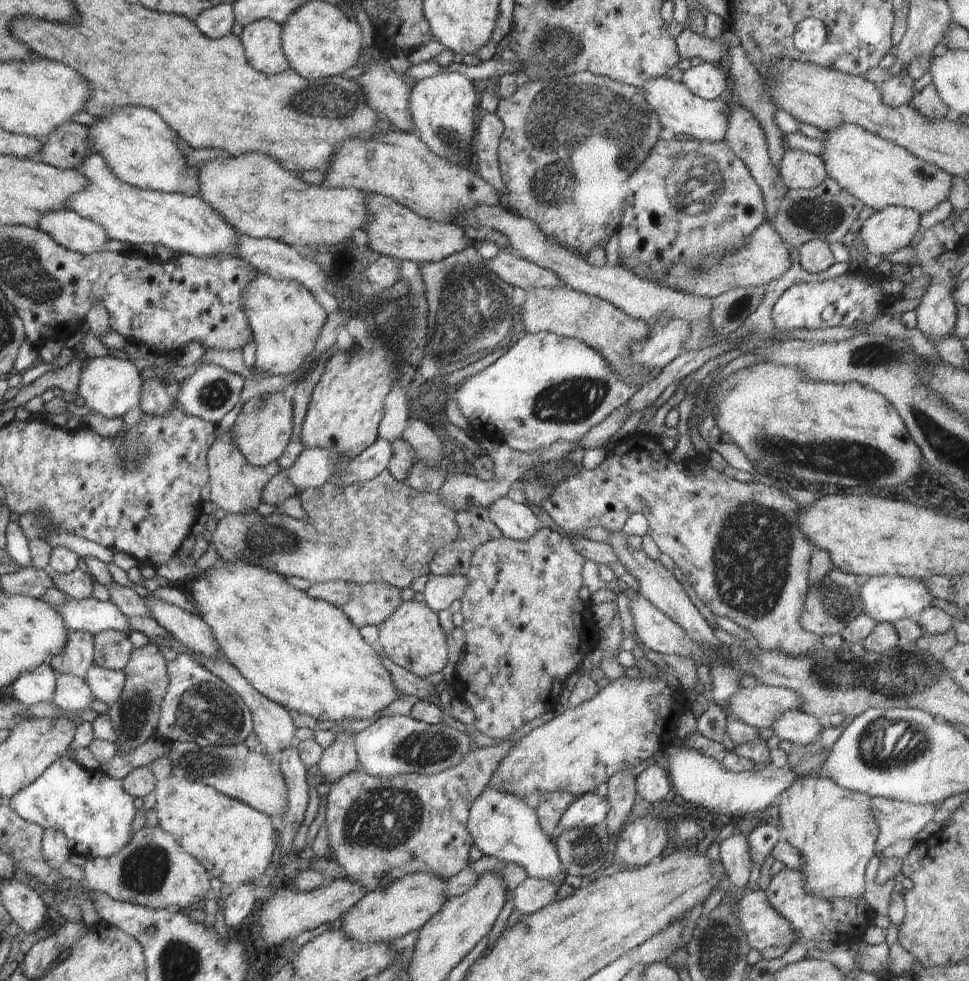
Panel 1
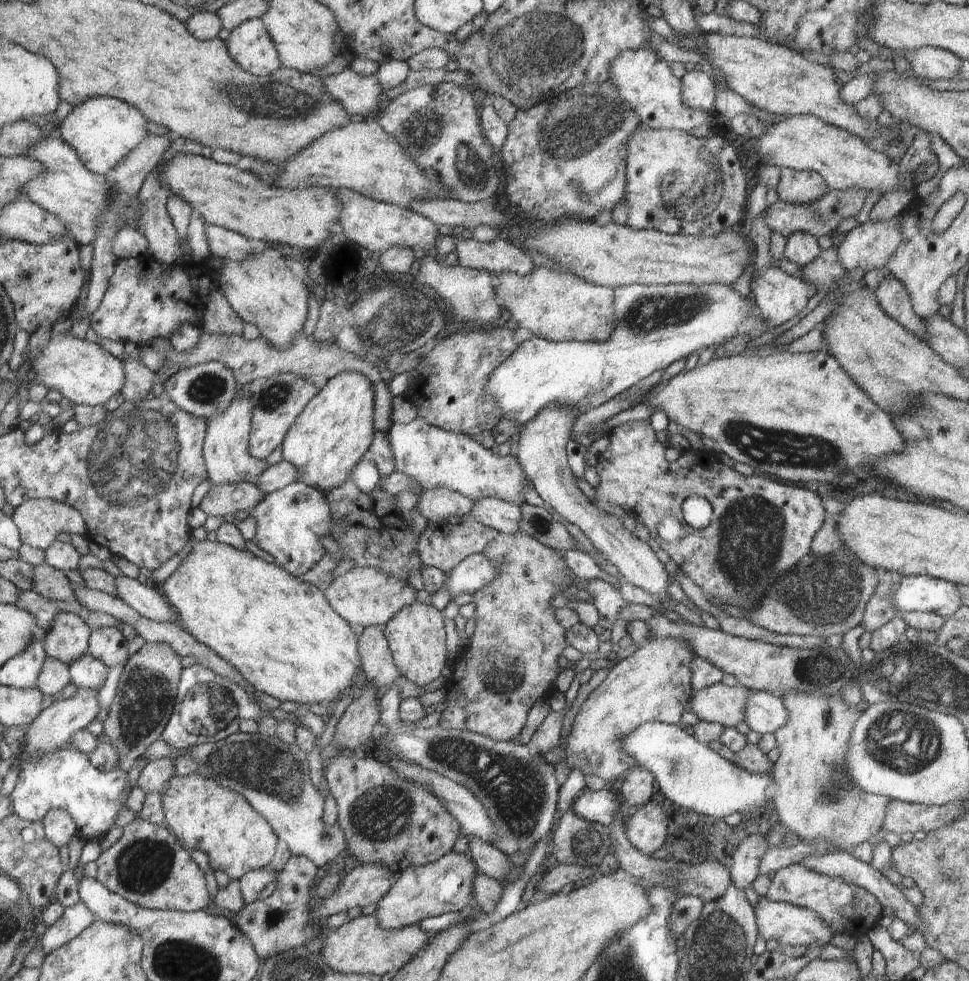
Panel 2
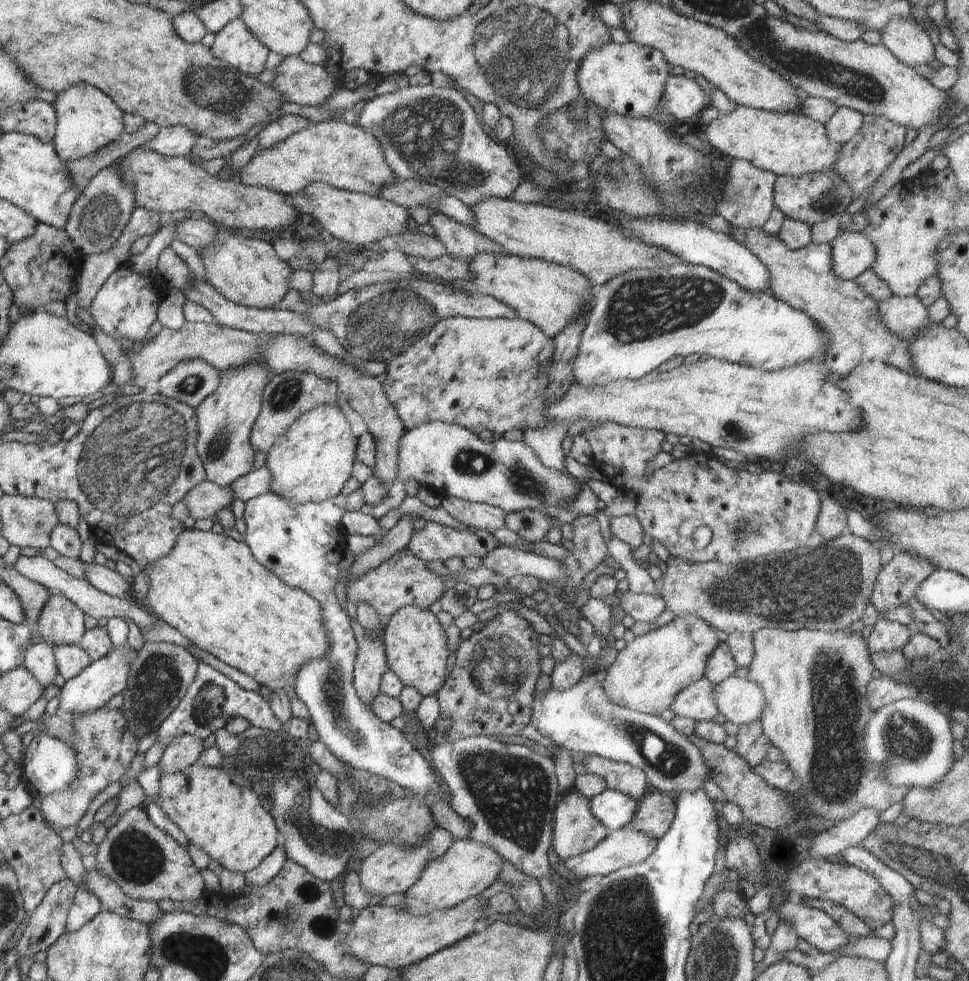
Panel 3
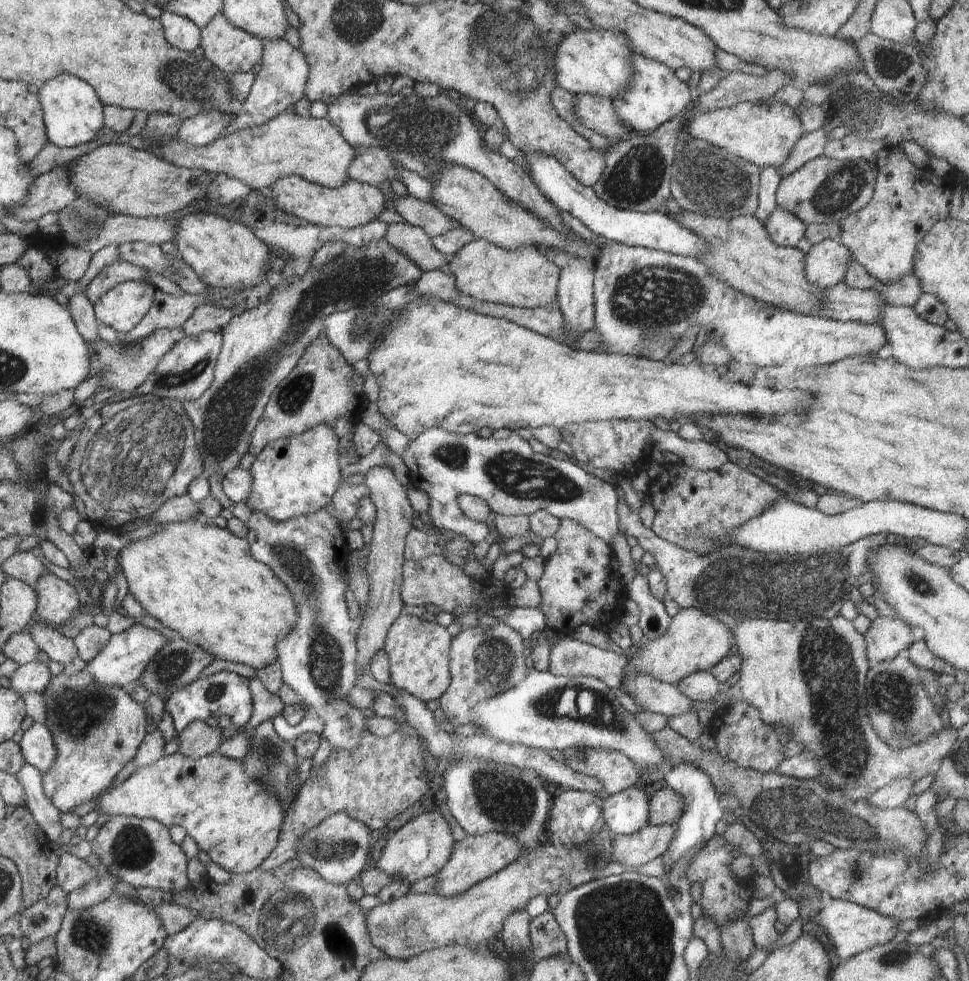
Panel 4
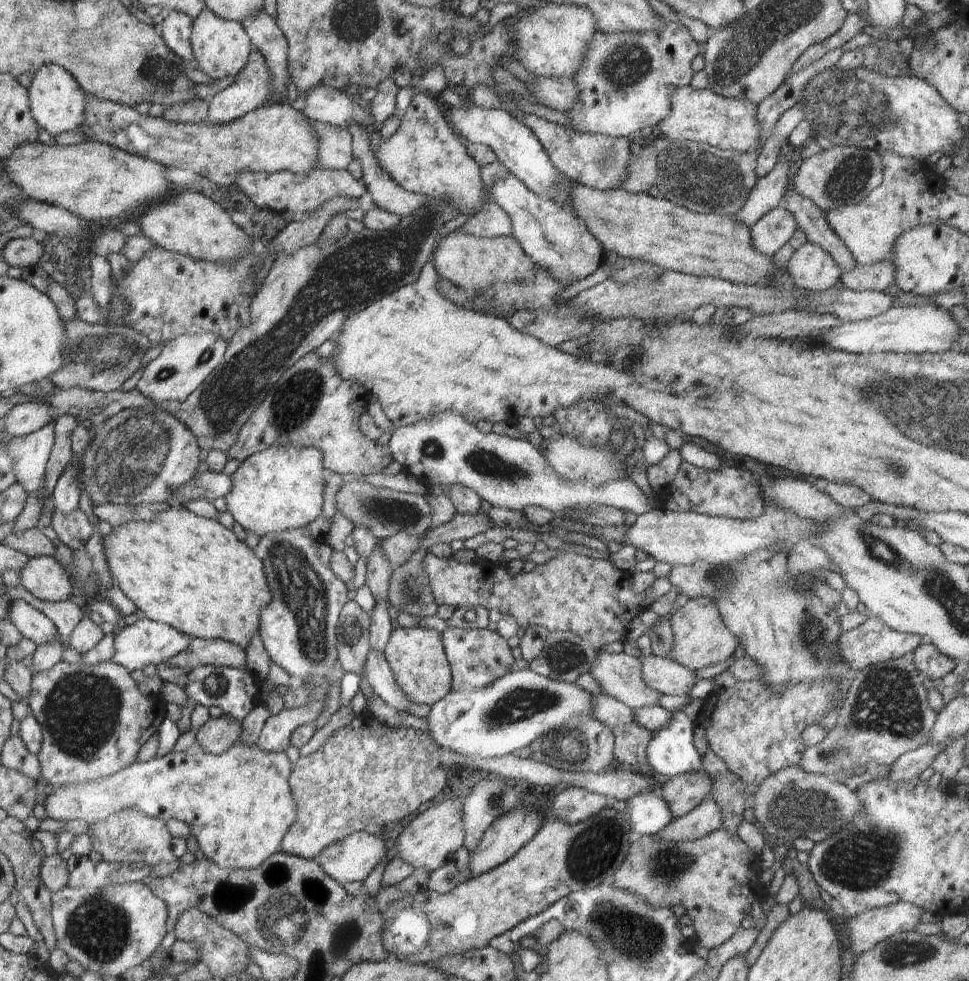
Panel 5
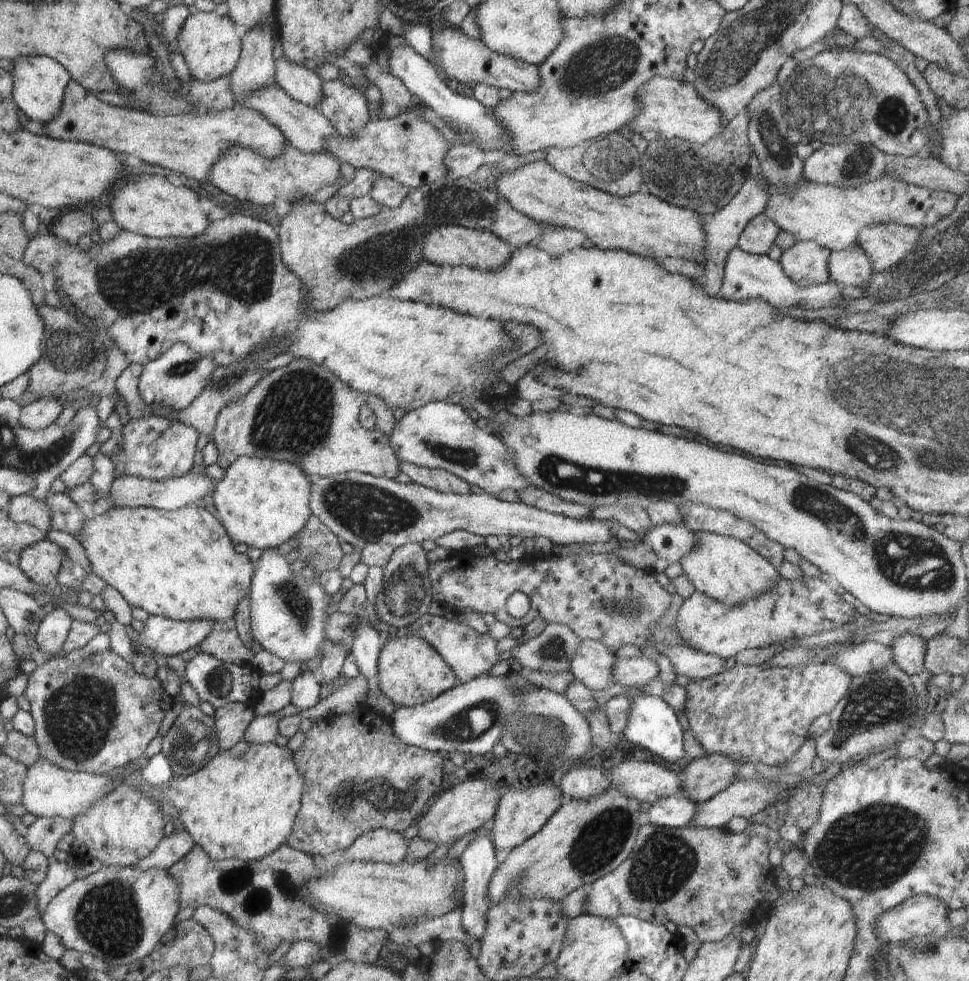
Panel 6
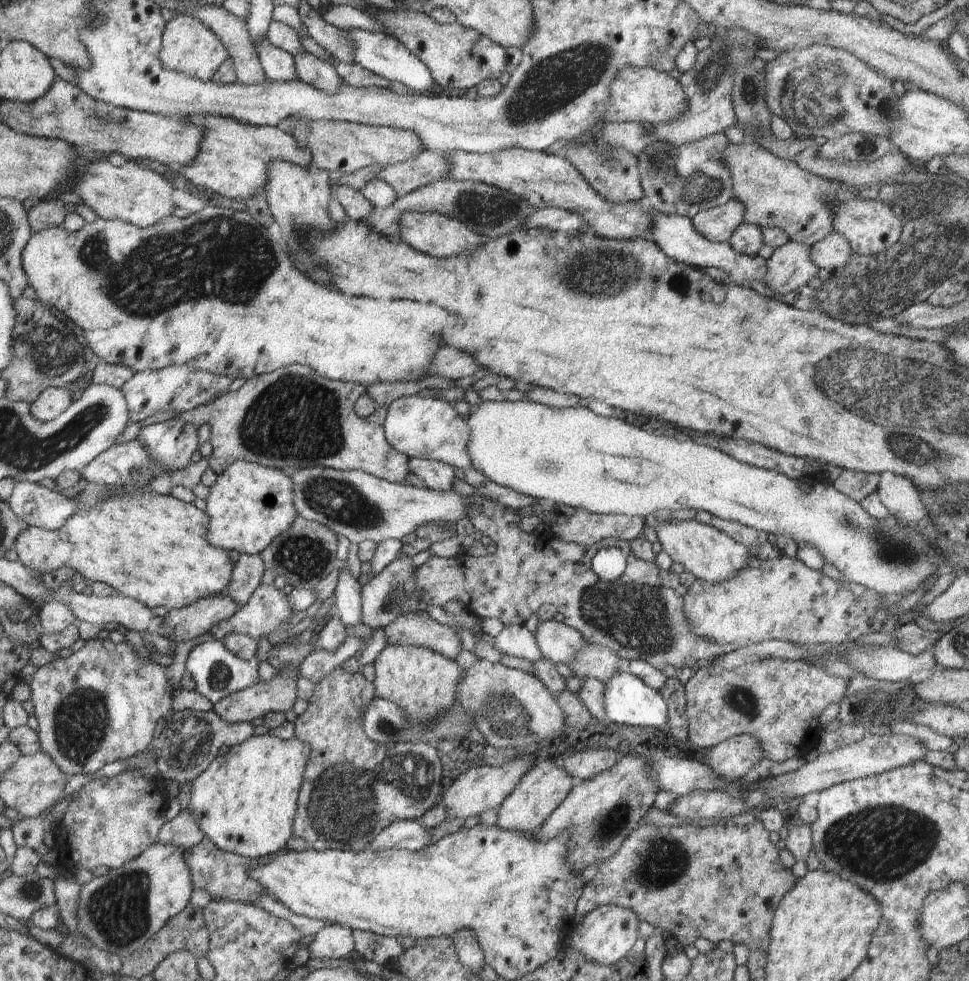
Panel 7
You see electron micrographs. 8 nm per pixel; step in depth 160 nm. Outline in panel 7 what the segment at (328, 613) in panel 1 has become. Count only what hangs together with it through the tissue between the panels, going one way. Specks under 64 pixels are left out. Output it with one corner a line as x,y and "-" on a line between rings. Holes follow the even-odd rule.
148,490
148,492
136,491
131,495
110,495
98,501
93,507
80,507
70,518
65,520
62,528
57,528
55,531
29,526
17,536
14,549
17,552
19,561
31,572
44,574
69,566
81,572
82,576
86,577
86,580
108,583
118,594
133,598
148,608
166,606
168,610
179,609
192,604
195,600
226,592
230,577
232,576
234,565
228,556
228,551
211,545
205,539
205,532
208,525
209,516
193,505
193,503
185,503
172,497
172,495
159,495
152,490

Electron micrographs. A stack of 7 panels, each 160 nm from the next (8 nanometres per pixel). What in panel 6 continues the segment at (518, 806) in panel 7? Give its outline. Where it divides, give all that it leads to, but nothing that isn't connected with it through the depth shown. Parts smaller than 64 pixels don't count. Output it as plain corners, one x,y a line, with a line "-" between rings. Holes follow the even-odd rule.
538,784
538,786
523,787
520,790
506,788
503,796
497,802
496,814
494,816
494,828
492,828
490,838
495,848
514,848
534,836
542,830
546,821
565,802
561,790
554,785

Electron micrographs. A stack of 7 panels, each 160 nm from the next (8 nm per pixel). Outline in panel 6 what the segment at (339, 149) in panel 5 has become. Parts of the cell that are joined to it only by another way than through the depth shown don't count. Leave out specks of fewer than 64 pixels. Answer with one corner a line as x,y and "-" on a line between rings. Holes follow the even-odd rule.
270,85
252,91
241,104
245,109
250,109
265,116
274,126
278,127
288,141
298,147
303,153
319,153
325,150
325,138
340,135
332,123
316,108
302,104
290,98
278,85

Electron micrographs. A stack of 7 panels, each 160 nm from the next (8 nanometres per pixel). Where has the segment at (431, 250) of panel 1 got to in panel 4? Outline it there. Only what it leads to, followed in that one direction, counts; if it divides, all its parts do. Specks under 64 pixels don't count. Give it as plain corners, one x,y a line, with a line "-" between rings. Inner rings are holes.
292,175
278,179
271,189
275,198
270,200
277,209
321,227
357,227
377,220
376,217
387,208
385,196
378,187
354,179
346,179
345,183
337,187
325,187

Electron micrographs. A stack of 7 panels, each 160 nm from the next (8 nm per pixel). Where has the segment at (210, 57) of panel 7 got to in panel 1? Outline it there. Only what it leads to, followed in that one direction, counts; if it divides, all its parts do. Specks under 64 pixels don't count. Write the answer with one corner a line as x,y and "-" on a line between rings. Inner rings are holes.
260,19
243,26
238,36
250,66
264,74
284,72
291,66
281,47
281,26
270,19

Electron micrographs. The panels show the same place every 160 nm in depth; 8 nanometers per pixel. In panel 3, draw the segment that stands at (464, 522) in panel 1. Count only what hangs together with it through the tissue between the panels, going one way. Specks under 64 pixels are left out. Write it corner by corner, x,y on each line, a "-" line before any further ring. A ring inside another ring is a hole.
428,521
424,528
411,535
407,548
421,561
430,562
448,558
483,557
494,550
498,541
488,531
472,529
462,532
446,525

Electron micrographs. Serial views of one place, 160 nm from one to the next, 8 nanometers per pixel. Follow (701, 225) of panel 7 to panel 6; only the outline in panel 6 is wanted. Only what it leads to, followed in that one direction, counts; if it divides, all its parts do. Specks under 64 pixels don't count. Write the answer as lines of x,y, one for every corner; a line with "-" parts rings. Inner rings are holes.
762,174
750,176
740,187
738,194
724,208
700,216
705,229
705,255
703,256
705,273
702,276
704,279
702,284
711,297
718,297
721,292
726,255
737,246
740,233
746,228
747,222
762,213
766,206
769,196
765,191
765,184
766,180

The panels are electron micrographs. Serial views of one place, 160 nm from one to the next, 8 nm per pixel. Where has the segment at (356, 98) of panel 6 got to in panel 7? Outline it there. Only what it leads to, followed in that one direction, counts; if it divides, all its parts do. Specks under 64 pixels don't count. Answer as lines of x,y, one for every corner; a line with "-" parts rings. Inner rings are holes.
304,51
293,56
297,78
332,94
344,83
336,69
327,61
318,59
312,53

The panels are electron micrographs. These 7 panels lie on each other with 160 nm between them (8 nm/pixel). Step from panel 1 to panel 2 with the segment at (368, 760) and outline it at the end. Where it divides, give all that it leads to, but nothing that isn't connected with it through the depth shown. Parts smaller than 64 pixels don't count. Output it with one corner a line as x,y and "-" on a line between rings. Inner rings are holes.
403,681
391,684
379,696
381,707
380,724
388,728
389,733
376,740
378,752
382,752
388,758
398,757
410,764
419,764
422,768
444,775
446,778
471,790
493,823
495,837
491,840
491,845
509,857
519,854
525,859
530,858
535,844
538,844
540,840
546,837
550,828
552,828
558,793
561,787
555,777
555,766
541,759
530,745
513,743
513,741
495,741
478,733
445,729
440,725
424,728
419,726
418,723
404,723
399,715
402,685

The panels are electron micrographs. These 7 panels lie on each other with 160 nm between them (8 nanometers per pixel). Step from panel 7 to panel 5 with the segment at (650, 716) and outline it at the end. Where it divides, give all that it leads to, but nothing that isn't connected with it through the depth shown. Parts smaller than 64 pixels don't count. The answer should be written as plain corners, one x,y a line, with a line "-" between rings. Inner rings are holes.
674,711
667,725
652,730
653,739
647,742
646,756
652,768
668,778
684,773
695,773
704,771
701,754
696,750
693,743
693,730
695,722
682,711

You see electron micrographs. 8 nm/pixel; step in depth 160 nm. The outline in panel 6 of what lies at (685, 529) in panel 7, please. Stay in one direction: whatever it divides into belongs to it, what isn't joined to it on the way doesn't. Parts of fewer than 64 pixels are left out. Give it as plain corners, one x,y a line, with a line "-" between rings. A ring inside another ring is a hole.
695,531
695,534
695,547
679,562
696,591
706,593
724,604
735,605
771,589
778,579
782,579
776,567
766,557
741,540
708,531

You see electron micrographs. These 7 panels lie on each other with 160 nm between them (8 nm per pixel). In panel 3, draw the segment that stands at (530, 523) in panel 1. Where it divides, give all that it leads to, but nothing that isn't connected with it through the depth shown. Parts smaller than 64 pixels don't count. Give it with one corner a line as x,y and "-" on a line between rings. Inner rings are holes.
452,495
443,496
441,505
448,514
472,529
481,529
491,533
498,528
505,527
507,512
500,507
475,503

